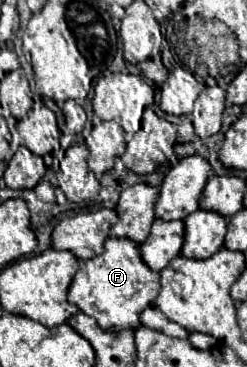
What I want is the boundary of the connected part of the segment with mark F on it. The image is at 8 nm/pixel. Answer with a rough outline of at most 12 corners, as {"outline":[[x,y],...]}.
{"outline":[[129,239],[79,263],[67,301],[105,331],[141,327],[159,295]]}

